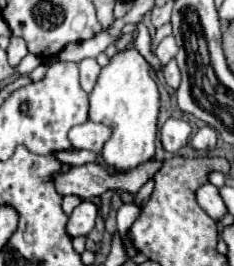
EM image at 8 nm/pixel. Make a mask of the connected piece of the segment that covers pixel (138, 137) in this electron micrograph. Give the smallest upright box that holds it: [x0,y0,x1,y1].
[89,47,159,171]

